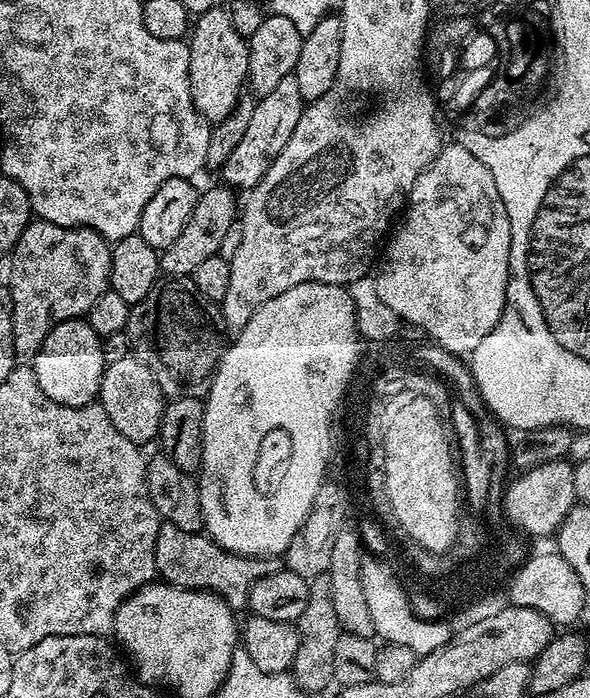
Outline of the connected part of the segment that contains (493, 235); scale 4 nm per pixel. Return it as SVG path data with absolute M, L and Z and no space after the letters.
M460 144L441 147L435 160L413 181L406 196L406 208L407 204L408 213L400 229L391 233L384 265L380 276L375 277L378 294L401 321L424 328L444 351L471 354L478 342L494 330L508 298L508 263L514 224L506 201L500 196L492 168Z

